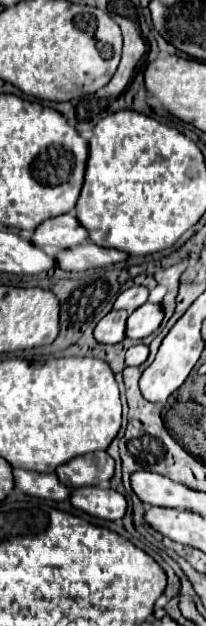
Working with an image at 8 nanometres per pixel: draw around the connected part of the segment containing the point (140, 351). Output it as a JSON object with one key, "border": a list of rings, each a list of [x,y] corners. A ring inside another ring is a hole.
{"border":[[[137,343],[131,349],[127,349],[127,353],[125,353],[125,365],[139,367],[141,363],[147,361],[147,355],[149,355],[149,347],[143,345],[143,343]]]}

